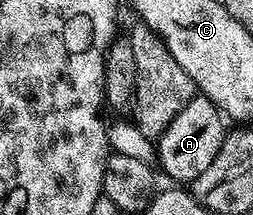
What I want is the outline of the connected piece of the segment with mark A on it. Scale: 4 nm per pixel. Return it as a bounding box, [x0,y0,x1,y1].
[157,95,225,183]

